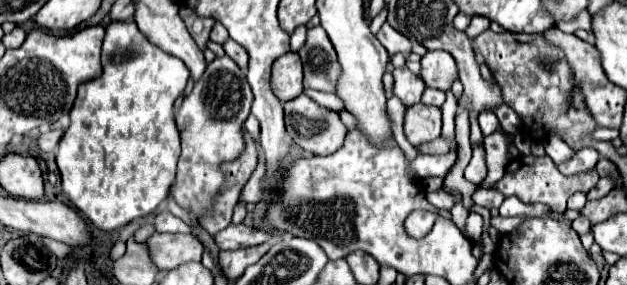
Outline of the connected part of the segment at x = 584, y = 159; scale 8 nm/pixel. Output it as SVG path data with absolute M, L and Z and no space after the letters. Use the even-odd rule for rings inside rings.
M580 149L576 151L576 155L568 161L568 163L562 163L558 165L558 169L564 173L564 175L578 175L578 173L586 173L586 171L592 171L596 169L596 163L600 161L600 153L596 149Z

